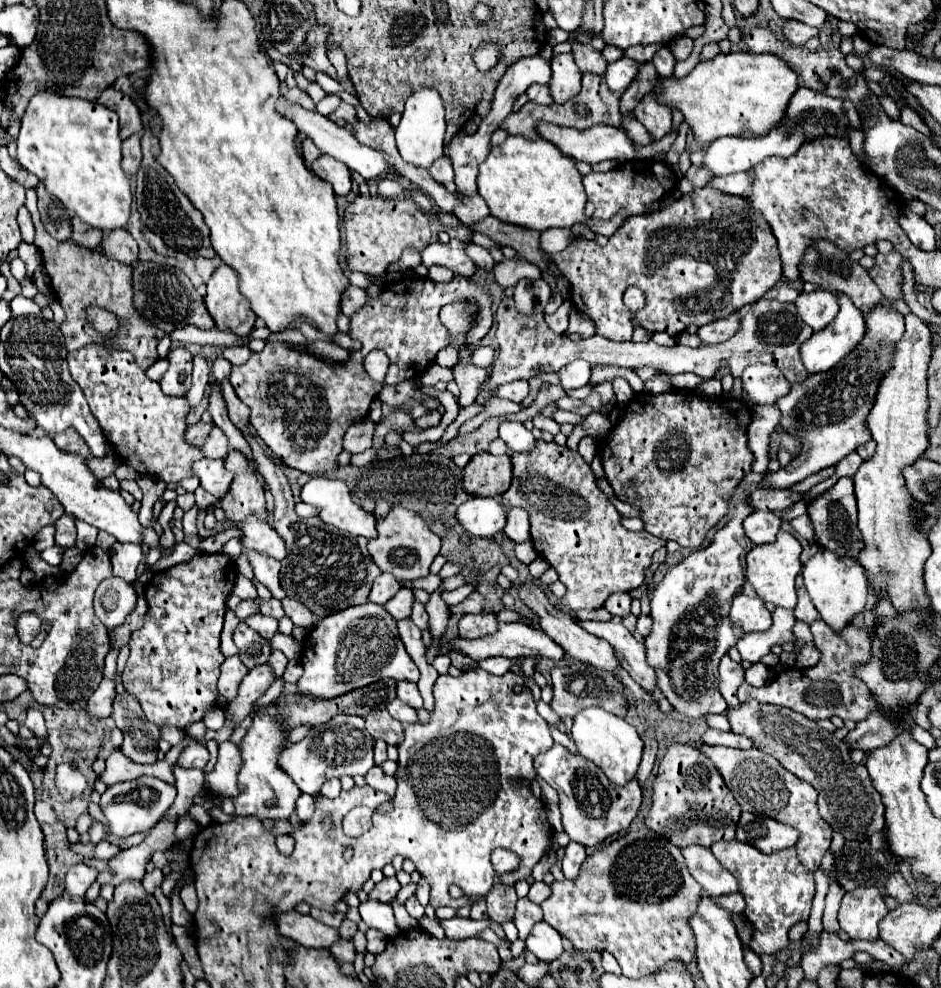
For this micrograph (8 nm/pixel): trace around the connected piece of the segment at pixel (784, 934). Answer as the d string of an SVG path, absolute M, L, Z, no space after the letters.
M720 841L714 843L712 847L714 857L720 861L722 867L726 867L738 881L738 891L742 893L744 901L746 901L746 909L744 909L744 917L752 923L752 939L750 939L750 949L758 955L774 955L778 951L782 951L788 945L788 931L792 925L800 923L800 921L808 921L810 917L810 907L812 907L812 899L814 899L814 877L812 871L808 871L798 855L796 855L796 847L788 847L784 851L776 851L776 853L762 853L756 847L748 845L748 843L740 843L740 841Z

